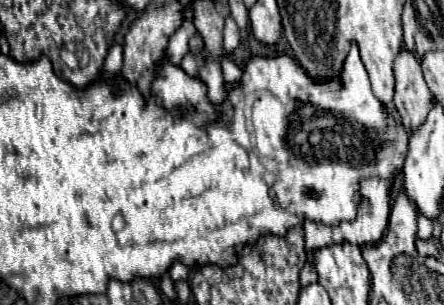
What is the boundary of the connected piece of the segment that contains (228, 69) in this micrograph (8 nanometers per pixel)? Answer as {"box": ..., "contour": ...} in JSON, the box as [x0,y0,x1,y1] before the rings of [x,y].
{"box":[221,51,243,84],"contour":[[[225,51],[221,61],[221,68],[226,82],[236,84],[240,81],[243,69],[231,61],[225,54]]]}

